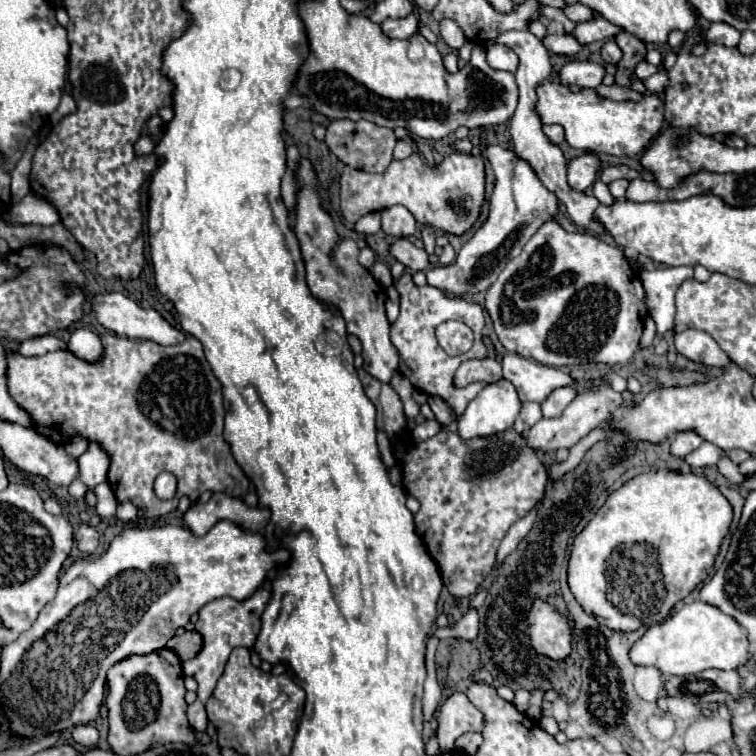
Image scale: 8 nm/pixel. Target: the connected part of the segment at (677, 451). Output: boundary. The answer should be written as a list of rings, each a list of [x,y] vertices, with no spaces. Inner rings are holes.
[[[679,432],[671,440],[671,454],[677,458],[685,458],[689,452],[699,448],[701,442],[703,442],[703,438],[697,432]]]

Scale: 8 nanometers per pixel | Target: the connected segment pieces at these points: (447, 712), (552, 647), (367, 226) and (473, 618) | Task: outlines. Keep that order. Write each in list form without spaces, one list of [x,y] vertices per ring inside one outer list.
[[[455,692],[441,706],[437,718],[437,740],[443,752],[453,752],[453,742],[465,732],[483,732],[485,720],[463,692]]]
[[[535,598],[525,616],[529,624],[529,642],[533,650],[559,664],[571,654],[571,626],[569,620],[545,600]]]
[[[379,212],[365,214],[355,224],[355,232],[359,232],[359,234],[375,234],[379,230],[381,230],[381,216],[379,216]]]
[[[469,608],[467,614],[461,620],[455,622],[455,626],[441,628],[441,630],[435,632],[435,636],[439,640],[443,640],[443,638],[455,638],[455,636],[465,638],[465,640],[475,640],[477,634],[479,634],[479,618],[477,618],[477,610],[475,608]]]

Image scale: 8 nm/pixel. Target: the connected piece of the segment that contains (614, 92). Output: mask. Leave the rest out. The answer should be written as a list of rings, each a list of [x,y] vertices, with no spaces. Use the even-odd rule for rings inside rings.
[[[599,86],[597,88],[597,94],[599,96],[605,96],[605,98],[611,98],[611,100],[639,100],[641,96],[637,92],[633,92],[631,88],[625,88],[625,86]]]

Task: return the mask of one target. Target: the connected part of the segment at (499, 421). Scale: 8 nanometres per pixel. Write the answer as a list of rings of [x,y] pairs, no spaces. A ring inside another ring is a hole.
[[[501,378],[495,384],[487,384],[475,400],[469,402],[459,422],[459,436],[469,440],[475,436],[491,436],[513,426],[521,410],[521,400],[515,386]]]

